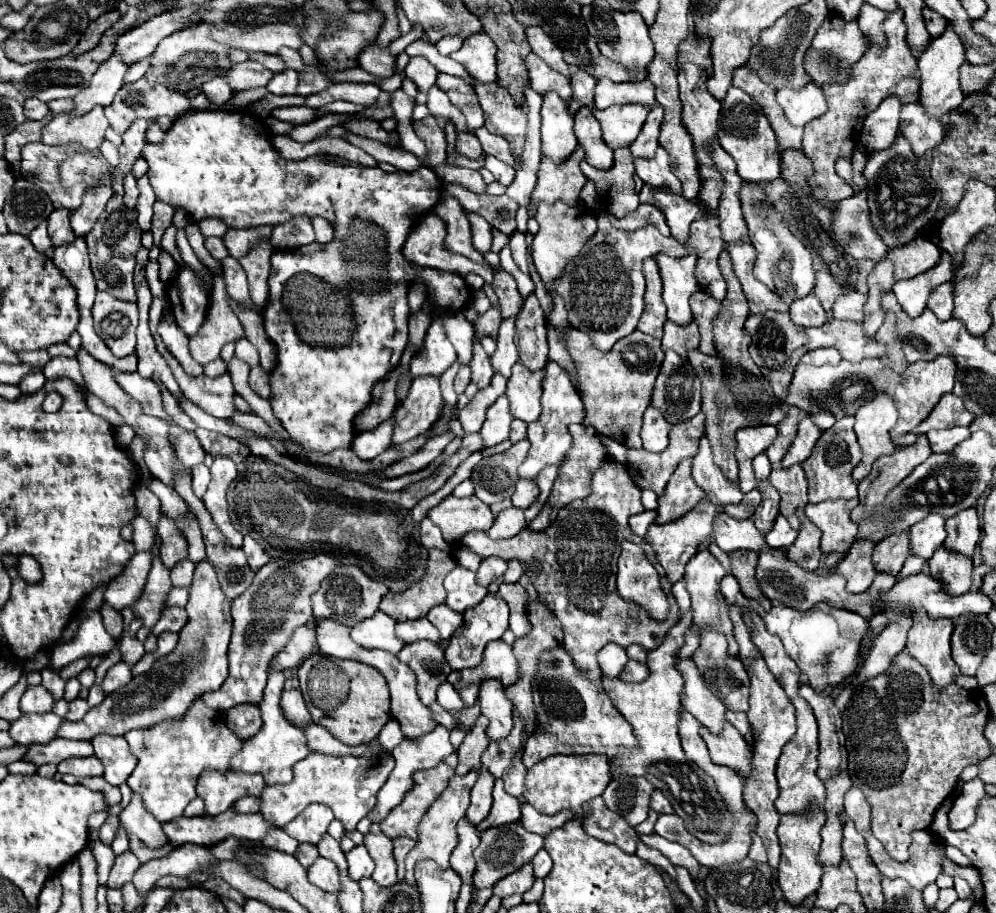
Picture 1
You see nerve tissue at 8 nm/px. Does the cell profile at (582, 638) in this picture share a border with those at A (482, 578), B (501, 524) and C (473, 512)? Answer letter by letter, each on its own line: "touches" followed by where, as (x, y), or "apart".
A: touches (495, 556)
B: touches (504, 538)
C: touches (471, 532)

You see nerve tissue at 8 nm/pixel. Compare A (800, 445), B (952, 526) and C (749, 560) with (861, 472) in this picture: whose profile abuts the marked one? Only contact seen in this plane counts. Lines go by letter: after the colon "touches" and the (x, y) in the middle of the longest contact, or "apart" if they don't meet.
A: apart
B: apart
C: apart

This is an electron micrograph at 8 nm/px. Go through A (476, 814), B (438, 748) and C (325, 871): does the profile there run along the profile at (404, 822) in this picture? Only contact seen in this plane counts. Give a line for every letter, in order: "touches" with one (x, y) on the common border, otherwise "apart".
A: apart
B: touches (411, 788)
C: apart

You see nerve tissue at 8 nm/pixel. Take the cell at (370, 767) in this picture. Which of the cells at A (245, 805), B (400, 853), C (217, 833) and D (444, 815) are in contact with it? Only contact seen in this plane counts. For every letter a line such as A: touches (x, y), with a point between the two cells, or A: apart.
A: touches (258, 804)
B: apart
C: touches (265, 819)
D: apart

